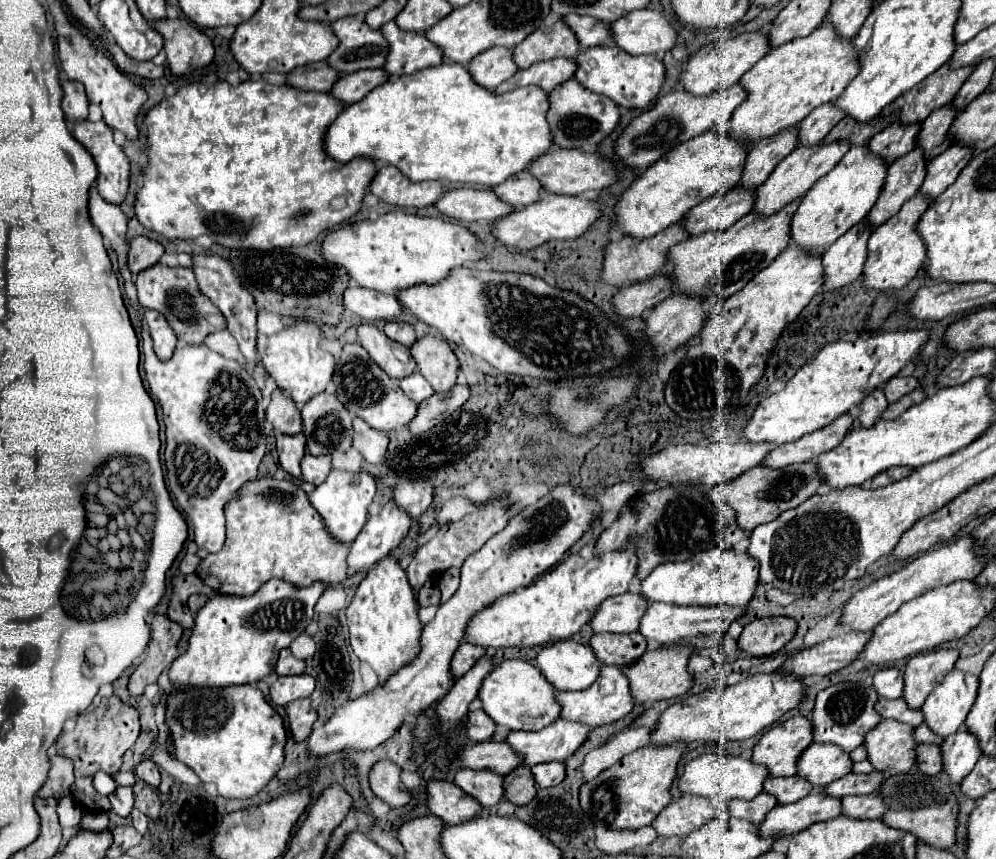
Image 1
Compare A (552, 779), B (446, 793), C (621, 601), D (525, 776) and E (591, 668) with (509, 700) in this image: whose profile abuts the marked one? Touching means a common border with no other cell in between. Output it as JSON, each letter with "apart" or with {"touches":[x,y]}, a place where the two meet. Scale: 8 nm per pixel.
{"A":"apart","B":"apart","C":"apart","D":"apart","E":{"touches":[544,676]}}

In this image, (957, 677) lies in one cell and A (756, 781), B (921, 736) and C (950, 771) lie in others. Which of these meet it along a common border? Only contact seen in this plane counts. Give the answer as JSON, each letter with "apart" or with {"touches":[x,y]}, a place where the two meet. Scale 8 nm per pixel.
{"A":"apart","B":{"touches":[931,731]},"C":{"touches":[954,733]}}

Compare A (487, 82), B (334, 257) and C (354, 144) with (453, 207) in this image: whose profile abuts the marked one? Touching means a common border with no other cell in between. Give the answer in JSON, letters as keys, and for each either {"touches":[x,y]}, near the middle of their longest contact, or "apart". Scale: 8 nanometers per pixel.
{"A":"apart","B":{"touches":[456,222]},"C":{"touches":[473,185]}}

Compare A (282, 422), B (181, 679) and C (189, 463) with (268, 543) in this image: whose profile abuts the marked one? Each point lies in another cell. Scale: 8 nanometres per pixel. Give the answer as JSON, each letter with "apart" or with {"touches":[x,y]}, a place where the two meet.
{"A":"apart","B":{"touches":[270,579]},"C":{"touches":[225,516]}}

